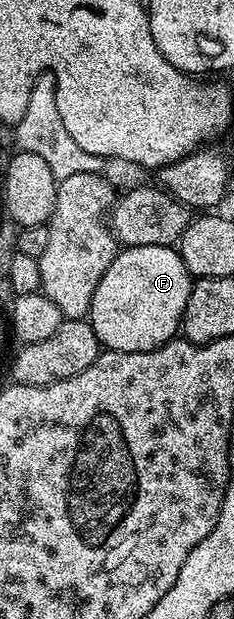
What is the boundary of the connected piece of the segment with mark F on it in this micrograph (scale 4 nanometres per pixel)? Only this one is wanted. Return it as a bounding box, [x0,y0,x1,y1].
[88,245,192,351]

